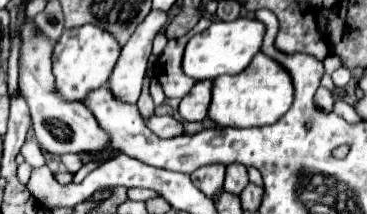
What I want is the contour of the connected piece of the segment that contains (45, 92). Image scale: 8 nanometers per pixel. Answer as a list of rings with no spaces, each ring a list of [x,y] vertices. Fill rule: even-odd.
[[[26,22],[22,26],[22,50],[20,50],[20,92],[26,98],[32,114],[32,128],[34,136],[42,150],[48,150],[52,154],[94,154],[100,156],[104,150],[108,150],[108,138],[104,130],[100,130],[98,122],[90,114],[88,108],[84,108],[78,102],[64,102],[64,98],[56,92],[54,86],[54,74],[52,74],[52,48],[54,42],[46,38],[44,34],[36,34],[36,26],[32,22]]]

